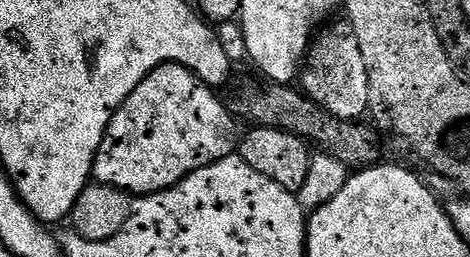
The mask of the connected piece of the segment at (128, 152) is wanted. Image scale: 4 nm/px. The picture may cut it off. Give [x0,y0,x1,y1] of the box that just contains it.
[93,63,240,195]

